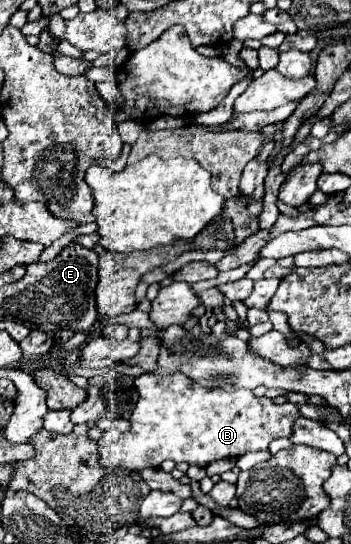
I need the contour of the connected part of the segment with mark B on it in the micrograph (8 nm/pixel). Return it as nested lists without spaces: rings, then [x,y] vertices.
[[[179,372],[165,378],[149,378],[145,374],[135,380],[135,386],[139,400],[129,418],[131,430],[125,434],[107,430],[99,440],[99,462],[103,468],[161,468],[165,460],[207,468],[223,458],[267,450],[275,438],[289,438],[295,420],[301,416],[297,404],[275,404],[267,396],[257,398],[251,390],[227,392],[223,388],[205,388]]]

